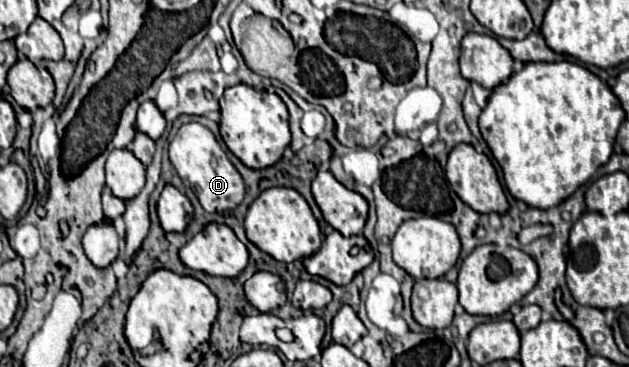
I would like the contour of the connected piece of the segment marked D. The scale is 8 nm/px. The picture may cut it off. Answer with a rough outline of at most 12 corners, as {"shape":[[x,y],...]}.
{"shape":[[182,124],[170,162],[206,212],[244,200],[244,182],[214,134]]}

